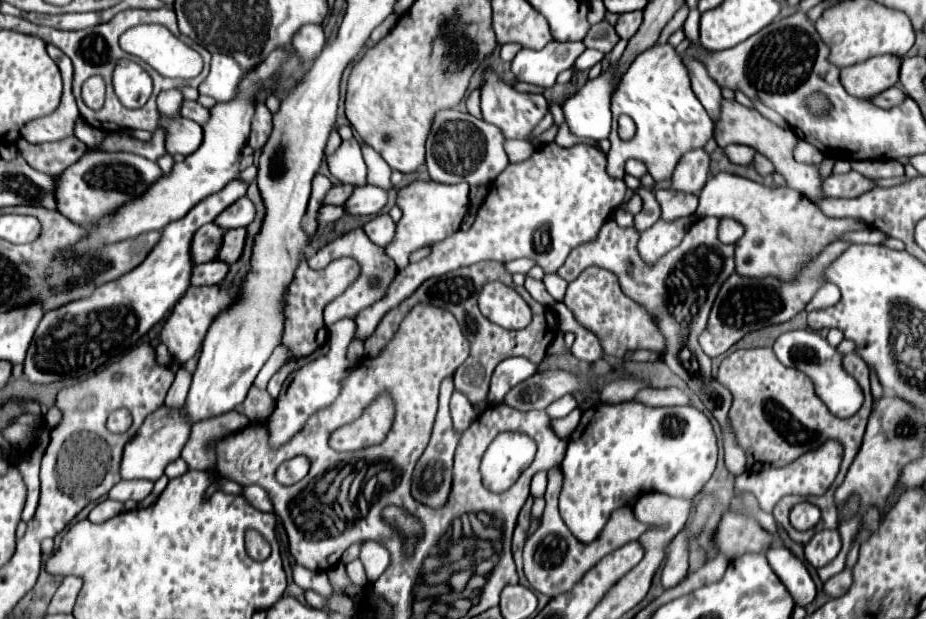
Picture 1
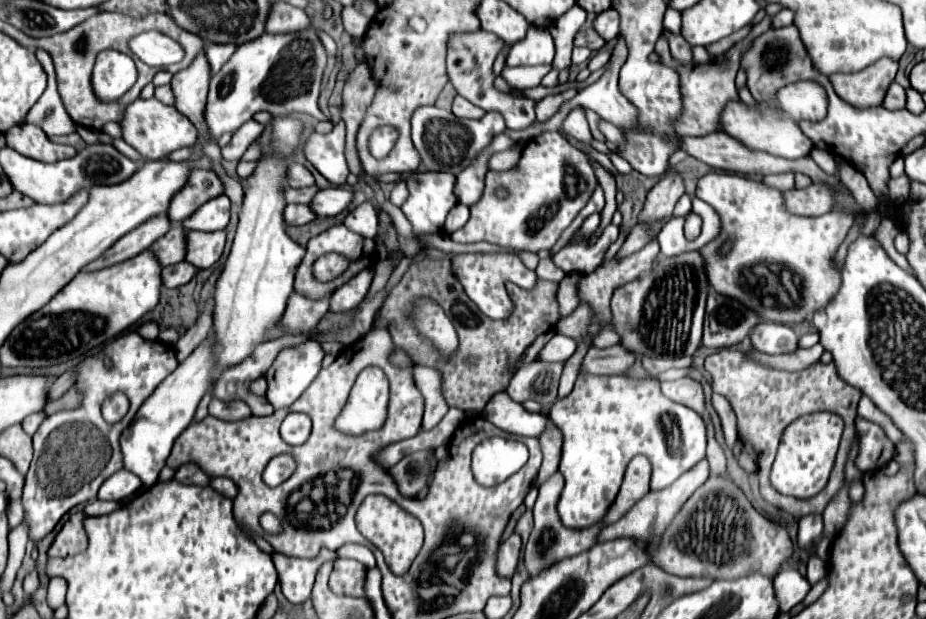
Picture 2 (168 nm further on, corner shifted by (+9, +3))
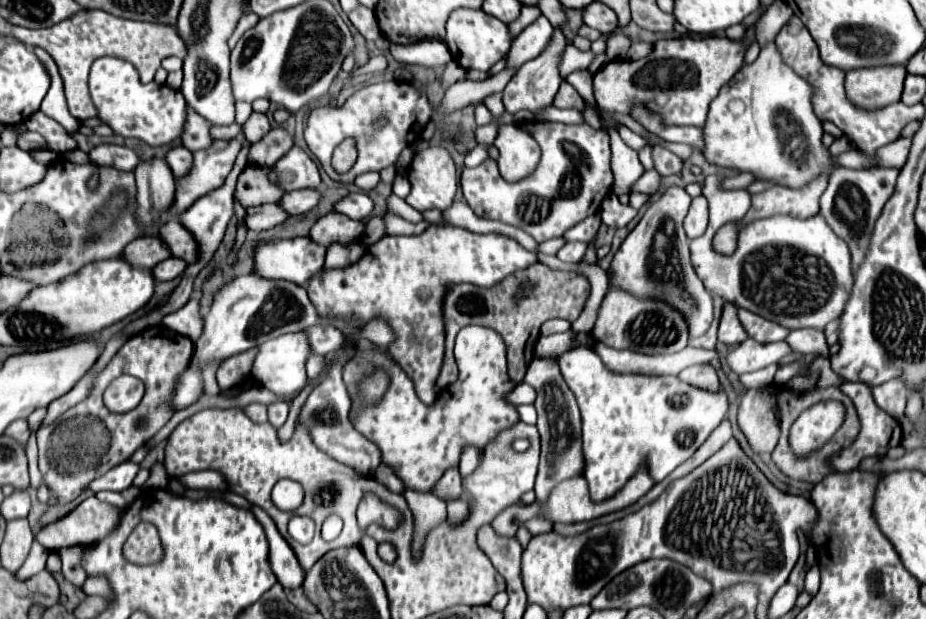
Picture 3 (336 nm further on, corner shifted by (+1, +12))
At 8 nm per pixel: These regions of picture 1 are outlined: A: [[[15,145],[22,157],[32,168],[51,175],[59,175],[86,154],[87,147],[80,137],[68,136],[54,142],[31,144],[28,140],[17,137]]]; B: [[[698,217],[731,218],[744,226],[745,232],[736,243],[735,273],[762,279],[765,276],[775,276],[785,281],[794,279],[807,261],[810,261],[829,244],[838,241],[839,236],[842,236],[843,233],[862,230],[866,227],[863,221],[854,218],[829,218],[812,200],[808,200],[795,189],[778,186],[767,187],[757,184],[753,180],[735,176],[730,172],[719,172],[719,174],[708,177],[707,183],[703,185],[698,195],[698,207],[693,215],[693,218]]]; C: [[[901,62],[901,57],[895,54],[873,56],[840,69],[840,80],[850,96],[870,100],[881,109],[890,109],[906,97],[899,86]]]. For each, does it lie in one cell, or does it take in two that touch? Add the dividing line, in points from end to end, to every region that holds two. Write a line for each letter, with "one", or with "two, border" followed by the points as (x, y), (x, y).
A: one
B: one
C: two, border (898, 86), (888, 87), (873, 95), (870, 99)

